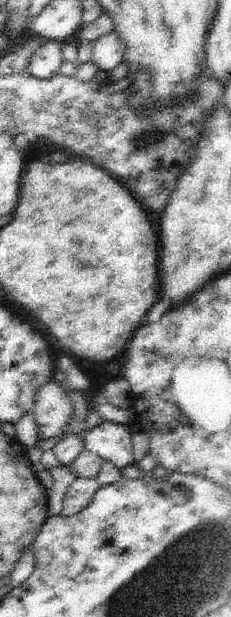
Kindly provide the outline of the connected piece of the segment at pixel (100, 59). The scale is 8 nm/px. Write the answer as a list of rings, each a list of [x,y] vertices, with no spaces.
[[[114,31],[112,34],[102,36],[91,42],[91,62],[96,62],[100,70],[111,73],[118,68],[126,58],[126,46],[120,40],[120,34]]]

